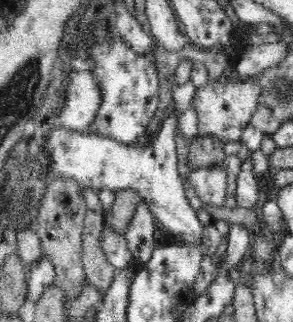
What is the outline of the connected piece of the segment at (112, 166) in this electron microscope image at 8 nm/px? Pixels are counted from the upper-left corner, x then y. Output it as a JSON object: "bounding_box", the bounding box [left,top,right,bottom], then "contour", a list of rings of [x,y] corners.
{"bounding_box":[48,80,204,242],"contour":[[[192,80],[181,83],[173,91],[174,113],[164,118],[157,138],[150,146],[140,149],[133,145],[121,144],[106,136],[93,136],[70,128],[58,127],[48,137],[48,153],[52,157],[50,175],[66,175],[85,188],[108,189],[114,192],[130,189],[139,194],[141,200],[160,223],[172,234],[180,235],[184,241],[202,242],[204,225],[196,216],[186,197],[183,182],[178,173],[176,142],[174,141],[177,117],[191,107],[196,86]]]}

